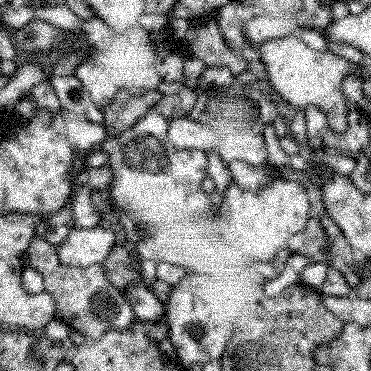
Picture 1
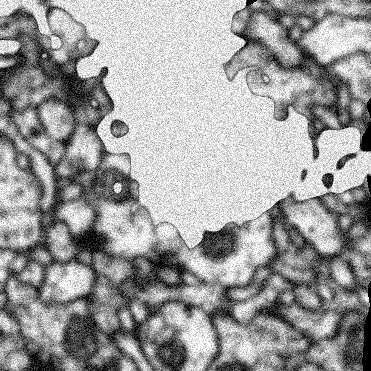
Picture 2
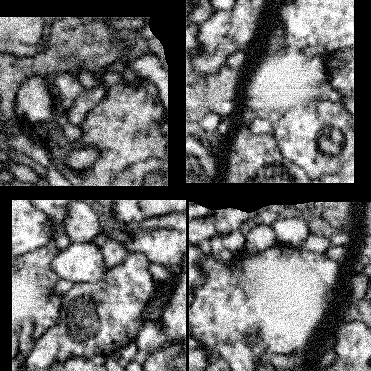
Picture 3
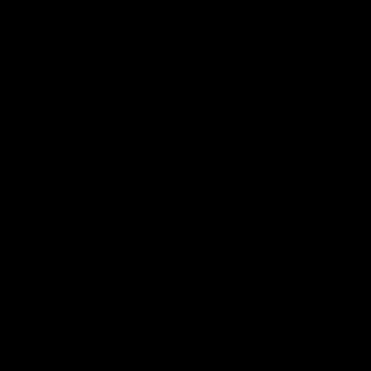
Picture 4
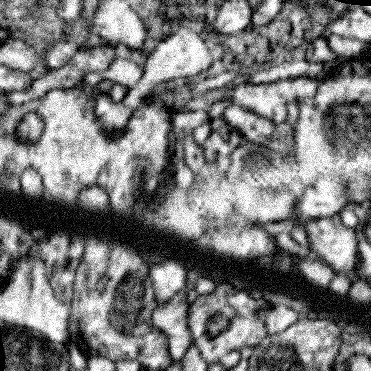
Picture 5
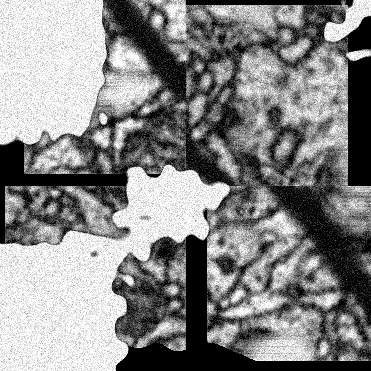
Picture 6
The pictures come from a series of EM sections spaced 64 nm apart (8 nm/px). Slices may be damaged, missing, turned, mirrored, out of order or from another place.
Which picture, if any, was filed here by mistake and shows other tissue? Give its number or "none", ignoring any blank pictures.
none

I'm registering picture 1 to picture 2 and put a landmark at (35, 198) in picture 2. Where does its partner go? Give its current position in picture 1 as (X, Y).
(71, 161)

